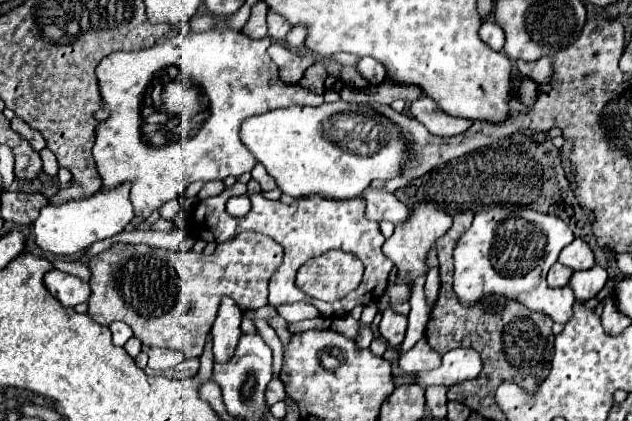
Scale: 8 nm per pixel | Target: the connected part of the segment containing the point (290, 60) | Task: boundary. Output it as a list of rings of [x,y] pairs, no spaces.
[[[282,43],[270,45],[268,55],[278,65],[280,79],[288,85],[296,85],[302,79],[308,65],[312,65],[312,57],[300,57],[300,55],[288,51],[288,47],[284,47]]]

